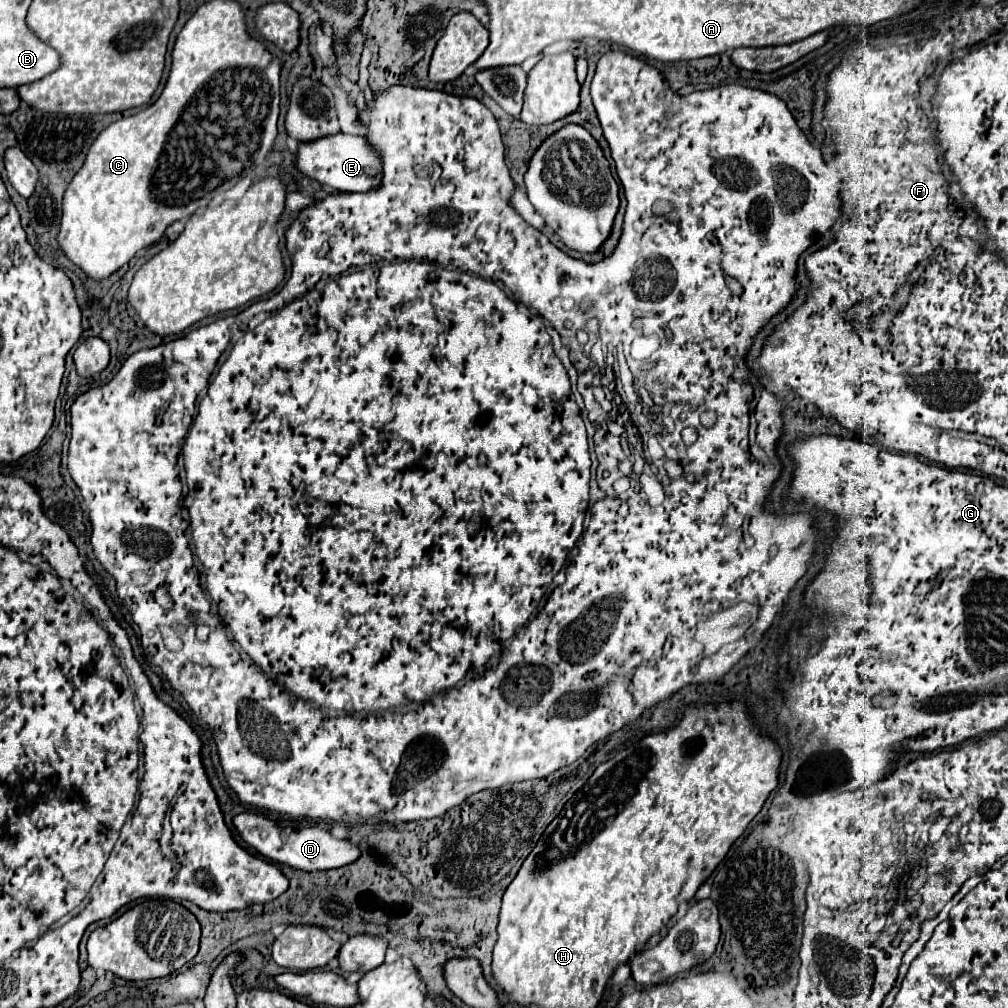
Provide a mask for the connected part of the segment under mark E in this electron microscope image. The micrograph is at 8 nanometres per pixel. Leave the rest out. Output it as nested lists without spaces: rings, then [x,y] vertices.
[[[344,132],[322,136],[310,142],[300,142],[296,148],[296,168],[304,176],[344,192],[368,192],[370,186],[380,184],[380,176],[382,176],[380,160],[376,152],[370,148],[370,144],[366,144],[366,140],[360,136],[352,136]]]

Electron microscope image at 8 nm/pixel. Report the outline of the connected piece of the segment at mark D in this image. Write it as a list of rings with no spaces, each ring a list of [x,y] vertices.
[[[242,812],[238,816],[234,816],[234,826],[240,834],[240,838],[254,848],[262,858],[272,860],[272,862],[280,862],[280,864],[288,864],[296,870],[330,870],[330,868],[338,868],[338,866],[346,866],[350,862],[354,862],[360,856],[358,846],[350,844],[348,840],[338,840],[334,836],[330,836],[330,832],[322,830],[322,828],[284,828],[278,826],[276,822],[268,820],[266,816],[260,816],[256,812]]]

